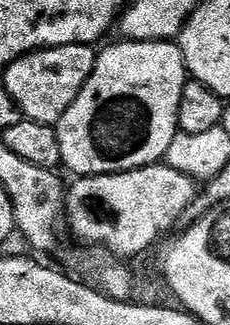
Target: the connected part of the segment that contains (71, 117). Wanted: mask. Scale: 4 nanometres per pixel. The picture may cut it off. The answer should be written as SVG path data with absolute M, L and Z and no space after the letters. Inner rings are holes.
M118 41L112 47L107 47L104 51L100 50L95 57L95 68L89 77L89 81L85 81L85 85L81 89L81 93L77 93L77 101L73 101L73 105L69 105L69 109L65 109L65 113L59 118L57 130L59 132L59 144L61 145L61 157L63 158L62 166L68 167L72 171L72 176L82 177L85 175L116 175L119 171L135 171L139 167L152 167L153 164L166 160L167 150L171 146L179 129L179 110L181 109L181 93L185 89L185 85L189 82L187 66L183 60L183 54L179 48L178 42L175 41Z

